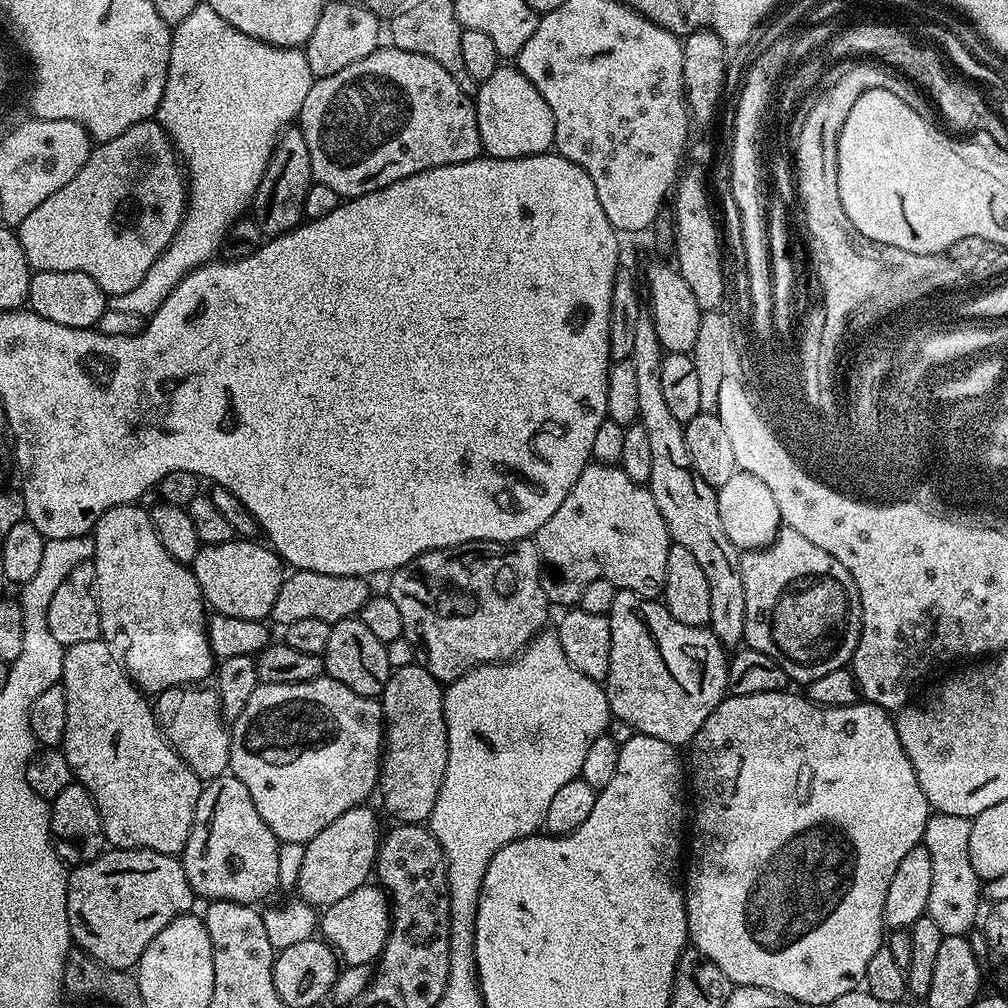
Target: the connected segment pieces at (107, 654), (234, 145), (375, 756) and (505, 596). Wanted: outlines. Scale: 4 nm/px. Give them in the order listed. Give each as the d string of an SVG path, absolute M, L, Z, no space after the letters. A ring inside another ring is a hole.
M103 639L76 644L64 653L64 678L62 687L66 694L68 714L62 751L70 762L73 777L92 795L94 802L98 806L100 821L104 827L105 841L116 850L121 848L145 848L146 850L154 850L158 854L179 857L183 853L186 842L190 838L190 830L196 817L196 807L200 801L202 781L199 776L195 776L192 773L188 763L183 760L172 748L172 745L168 743L167 738L164 737L164 731L160 729L160 724L156 721L153 705L150 703L150 700L144 697L146 696L145 693L138 687L136 680L132 678L127 667L122 663L121 657L117 655L112 645Z
M207 2L201 3L199 8L183 20L181 24L175 25L174 28L174 48L179 55L175 57L174 67L171 69L170 78L164 87L164 97L160 103L158 113L158 123L166 130L166 134L171 138L173 146L182 161L183 167L186 169L187 179L190 181L190 207L184 217L183 224L180 225L180 233L176 235L175 240L169 248L160 255L160 260L150 270L150 274L146 274L146 278L134 290L130 290L130 294L125 296L113 296L110 300L110 308L113 312L130 312L133 316L151 317L162 306L163 302L177 287L189 273L195 271L196 268L203 267L204 264L215 261L216 256L220 252L220 247L225 247L226 241L229 239L230 233L233 231L234 225L243 217L244 211L248 208L248 203L256 196L256 191L260 188L260 183L265 183L268 176L268 166L272 163L272 156L280 143L282 133L289 127L288 124L299 117L302 106L306 102L306 98L310 94L314 83L314 77L310 70L310 62L307 55L300 48L275 48L273 44L267 44L261 40L250 38L246 34L242 34L242 30L238 30L234 26L230 26L230 22L226 22L218 14L214 14L214 10Z
M325 674L317 680L300 682L298 684L265 684L261 683L250 696L250 702L242 710L242 714L231 725L232 733L232 763L230 765L231 775L236 776L250 790L250 798L254 798L254 806L258 806L258 814L262 814L262 822L270 826L270 830L276 839L283 843L298 843L305 845L310 843L315 836L322 834L330 822L342 818L346 810L359 808L365 803L368 795L375 793L380 779L380 766L382 753L386 747L386 725L384 722L384 705L379 699L354 694L350 686L342 686L342 682L332 679Z
M488 542L463 550L427 552L391 573L390 595L402 614L403 637L416 648L422 667L447 686L478 666L508 662L519 656L547 625L550 596L546 584L544 588L540 581L540 568L542 557L535 543L509 546Z

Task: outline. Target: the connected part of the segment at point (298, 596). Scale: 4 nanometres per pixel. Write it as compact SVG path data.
M293 571L280 588L280 594L272 607L271 619L277 620L280 626L287 626L306 618L318 618L319 621L330 625L337 624L340 620L351 620L359 617L360 612L368 604L368 584L369 581L362 576Z

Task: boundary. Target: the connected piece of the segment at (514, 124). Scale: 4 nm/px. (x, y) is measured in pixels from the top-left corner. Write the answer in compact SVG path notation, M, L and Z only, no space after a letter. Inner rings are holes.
M501 66L486 80L479 81L476 95L476 117L480 130L480 144L483 151L493 160L518 160L523 156L543 156L555 145L556 119L542 94L515 66Z

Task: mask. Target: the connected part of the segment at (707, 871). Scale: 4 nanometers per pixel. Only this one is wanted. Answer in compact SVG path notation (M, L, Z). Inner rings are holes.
M792 690L771 692L770 694L750 694L749 696L729 695L714 710L714 714L706 720L702 730L690 741L691 748L692 776L690 772L690 780L691 783L692 780L696 783L696 841L693 842L692 848L690 844L692 865L689 868L687 865L686 868L686 895L684 897L684 905L688 911L688 939L691 947L696 948L704 959L714 962L718 966L718 970L722 970L722 974L726 974L726 978L732 981L733 985L746 988L765 988L778 993L779 996L794 998L805 1006L812 1006L812 1004L826 1006L830 1002L834 1002L834 998L842 998L842 994L857 991L864 984L866 966L870 966L870 958L874 958L874 954L878 954L878 950L886 940L886 925L884 923L886 892L890 890L890 882L898 870L898 862L902 862L902 858L906 858L906 854L910 854L910 850L917 848L923 841L924 831L930 817L926 794L922 794L922 786L918 786L918 778L914 774L914 770L910 766L910 758L898 738L893 717L885 712L883 708L879 708L878 705L867 702L861 702L846 708L819 708L818 705L808 699L807 695L795 696Z

